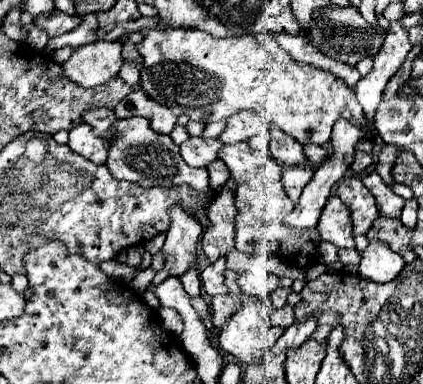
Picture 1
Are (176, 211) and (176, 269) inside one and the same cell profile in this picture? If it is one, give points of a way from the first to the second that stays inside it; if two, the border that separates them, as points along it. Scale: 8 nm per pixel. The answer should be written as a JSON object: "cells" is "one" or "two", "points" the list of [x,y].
{"cells":"one","points":[[177,268]]}

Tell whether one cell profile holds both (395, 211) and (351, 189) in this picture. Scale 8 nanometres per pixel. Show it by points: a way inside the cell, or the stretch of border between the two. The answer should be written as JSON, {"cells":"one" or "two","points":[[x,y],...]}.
{"cells":"two","points":[[362,180],[363,185],[367,187],[367,189],[372,193],[372,196],[376,199],[376,204],[379,208],[380,216]]}

